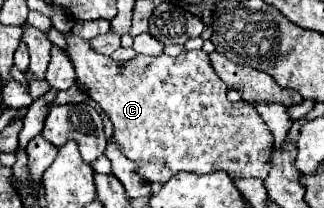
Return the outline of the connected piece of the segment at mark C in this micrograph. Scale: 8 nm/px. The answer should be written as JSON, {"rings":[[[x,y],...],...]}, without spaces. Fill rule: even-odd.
{"rings":[[[72,31],[66,33],[66,43],[66,53],[74,65],[78,81],[86,87],[88,95],[108,113],[114,125],[114,143],[118,143],[124,155],[138,165],[138,173],[146,181],[166,183],[180,171],[198,175],[226,171],[234,181],[244,177],[264,179],[264,175],[268,175],[268,147],[272,147],[274,141],[270,129],[250,103],[232,103],[226,99],[226,85],[212,71],[208,55],[202,49],[184,51],[178,57],[136,55],[132,61],[118,63],[112,57],[94,51],[88,39],[82,39]]]}

